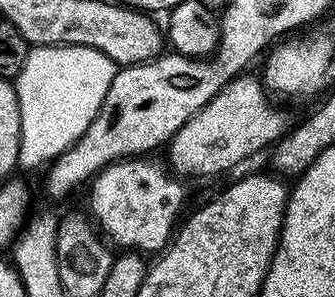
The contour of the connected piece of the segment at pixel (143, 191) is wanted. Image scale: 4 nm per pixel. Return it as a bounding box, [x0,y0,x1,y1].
[88,157,186,253]

